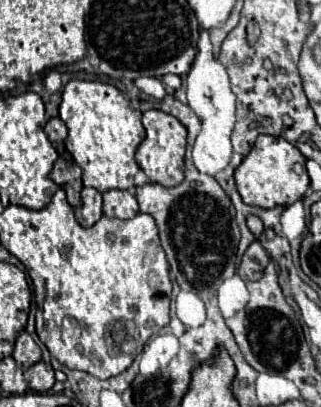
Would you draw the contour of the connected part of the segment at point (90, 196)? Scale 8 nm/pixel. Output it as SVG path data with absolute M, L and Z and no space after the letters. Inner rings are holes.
M82 189L82 207L76 209L76 219L82 227L92 227L102 217L102 193L96 189Z

